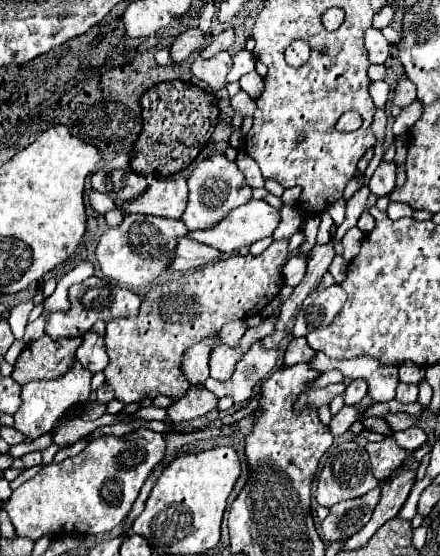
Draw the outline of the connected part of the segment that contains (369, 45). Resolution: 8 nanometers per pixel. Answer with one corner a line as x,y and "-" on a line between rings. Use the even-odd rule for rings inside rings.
372,27
364,33
364,47
368,51
370,63
374,65
382,65
390,55
390,43
382,37
378,29
372,29

